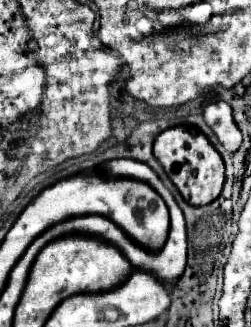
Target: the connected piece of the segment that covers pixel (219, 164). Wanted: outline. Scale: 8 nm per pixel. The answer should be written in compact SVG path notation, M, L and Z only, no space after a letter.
M174 126L156 136L154 154L158 162L164 166L168 178L180 190L186 202L194 206L202 206L218 198L224 184L224 160L210 144L210 140L196 126Z

